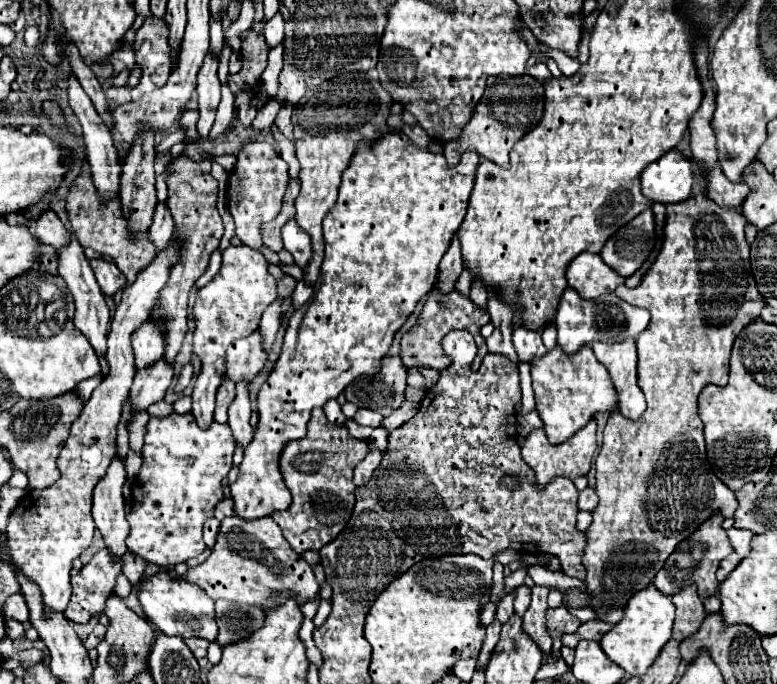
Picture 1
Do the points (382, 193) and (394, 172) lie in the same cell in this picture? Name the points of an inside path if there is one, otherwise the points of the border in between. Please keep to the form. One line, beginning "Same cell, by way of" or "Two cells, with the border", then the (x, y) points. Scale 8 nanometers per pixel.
Same cell, by way of (386, 183)

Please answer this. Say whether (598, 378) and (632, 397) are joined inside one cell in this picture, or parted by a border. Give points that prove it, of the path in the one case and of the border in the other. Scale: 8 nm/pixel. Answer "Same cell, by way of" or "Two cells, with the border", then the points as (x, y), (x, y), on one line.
Two cells, with the border (590, 345), (597, 360), (601, 362), (604, 369), (607, 369), (611, 377), (612, 385), (616, 390), (617, 410)

